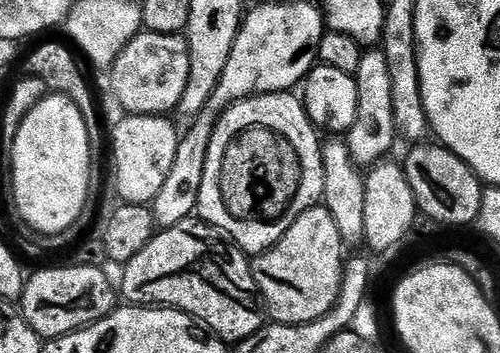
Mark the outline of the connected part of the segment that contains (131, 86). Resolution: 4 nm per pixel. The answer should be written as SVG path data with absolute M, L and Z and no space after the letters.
M138 32L122 49L117 50L110 69L110 89L126 115L156 117L173 114L188 85L190 47L185 36Z

